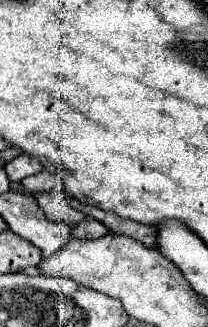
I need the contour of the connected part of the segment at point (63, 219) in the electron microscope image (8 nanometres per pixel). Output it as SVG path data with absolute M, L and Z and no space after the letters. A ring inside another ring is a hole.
M56 189L56 191L44 191L44 193L36 193L34 195L38 205L44 209L44 213L52 219L52 221L60 221L60 223L66 223L66 225L76 225L78 221L82 221L86 215L72 209L70 203L68 203L68 197L62 189Z

